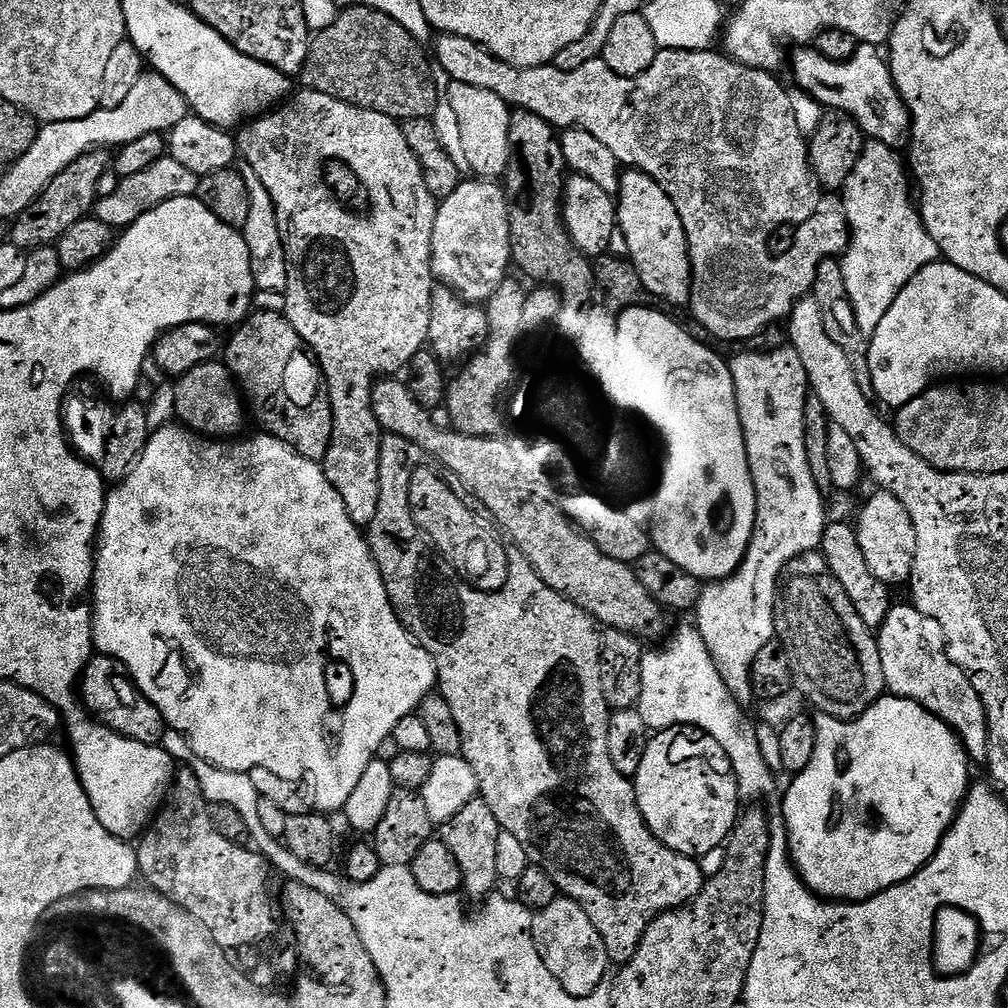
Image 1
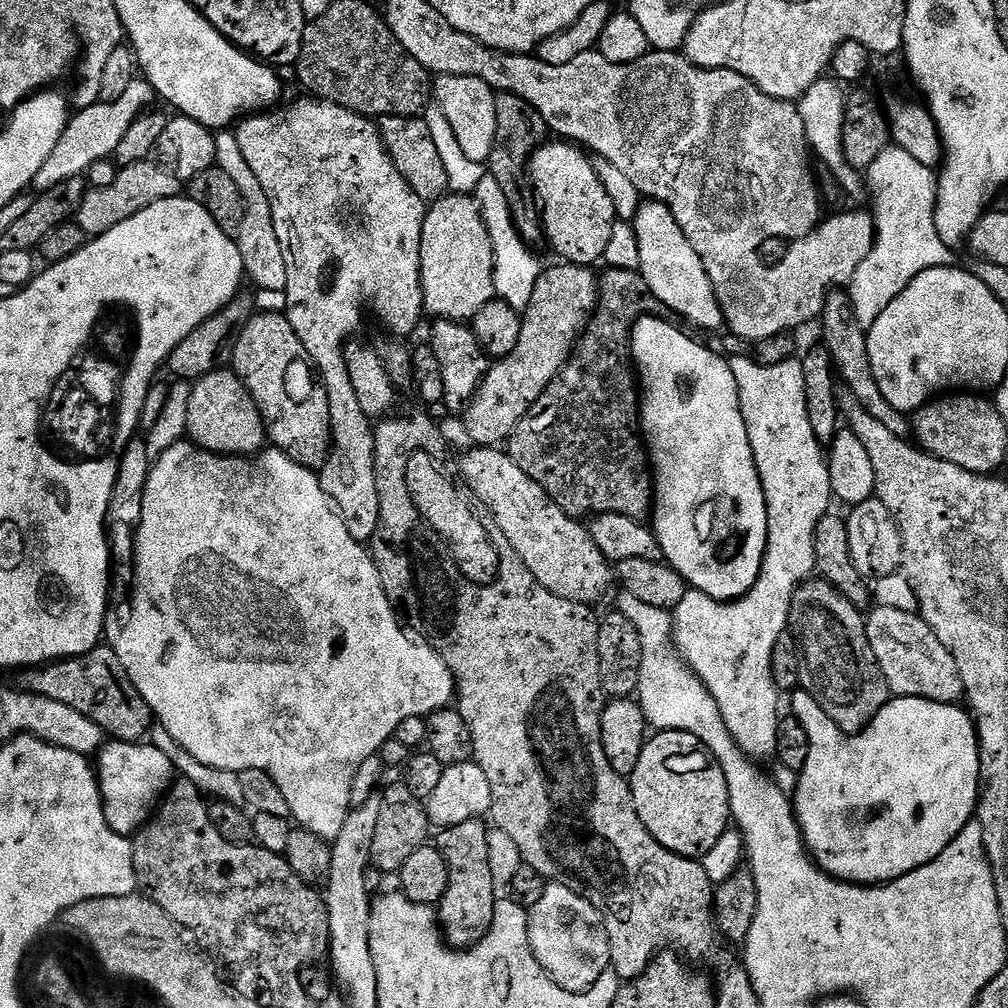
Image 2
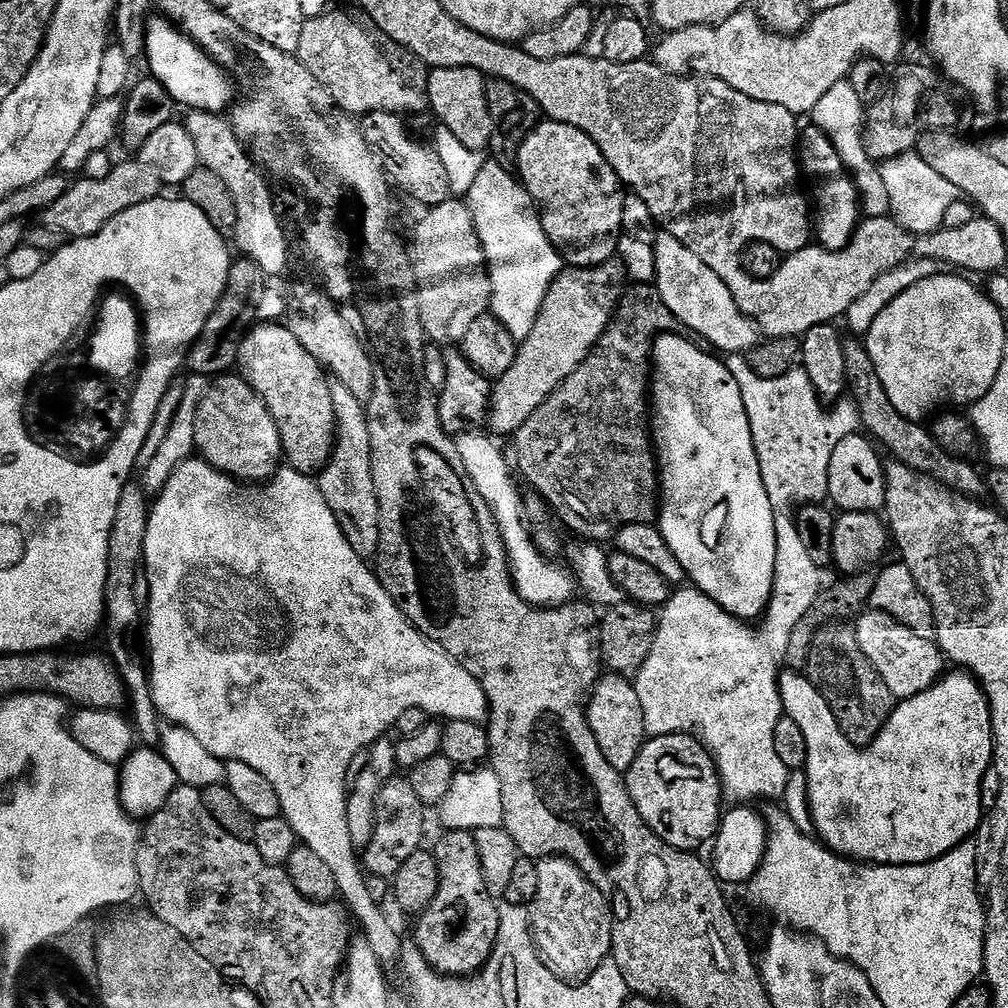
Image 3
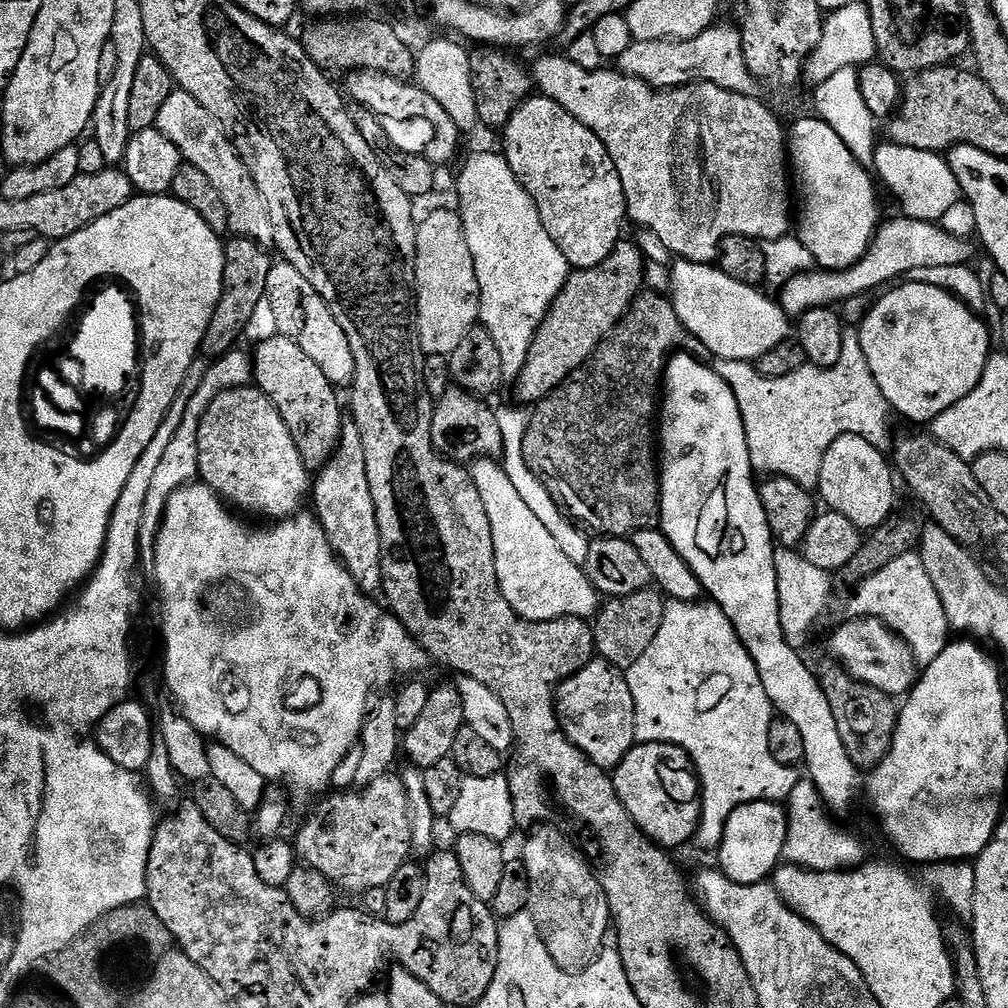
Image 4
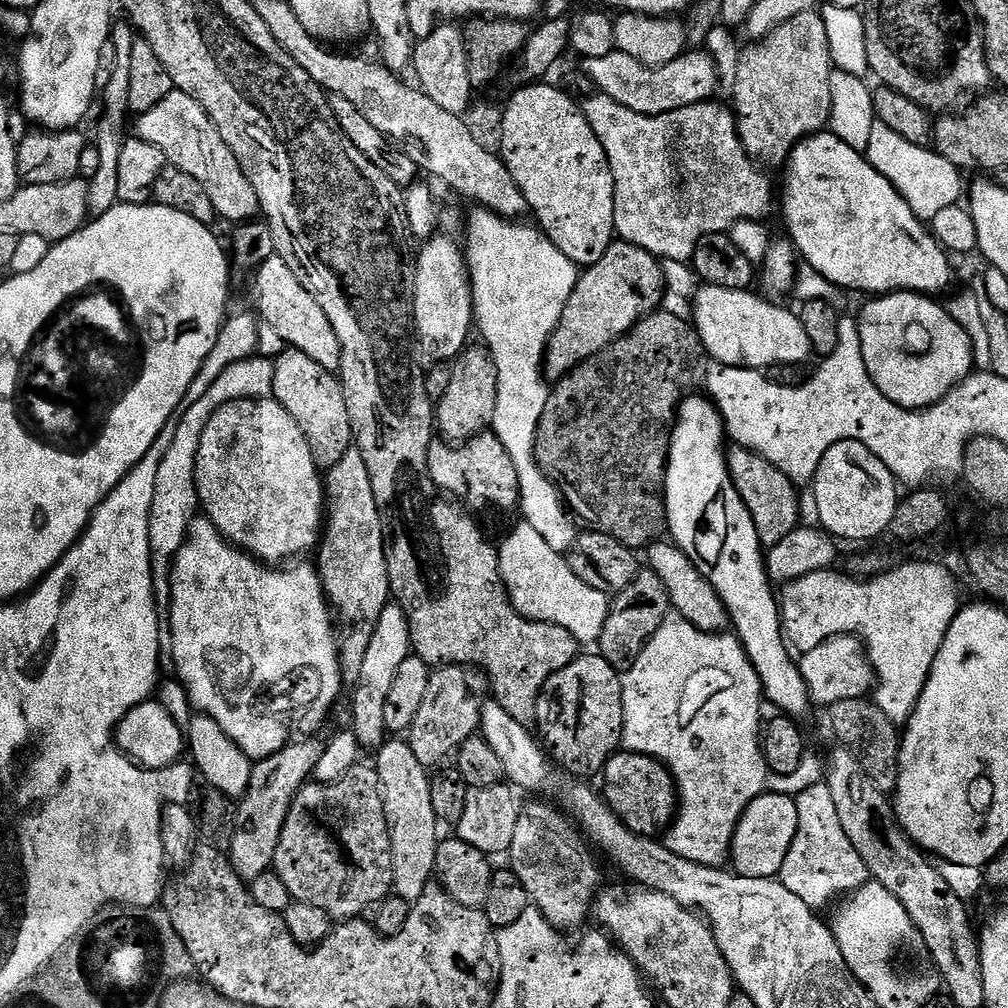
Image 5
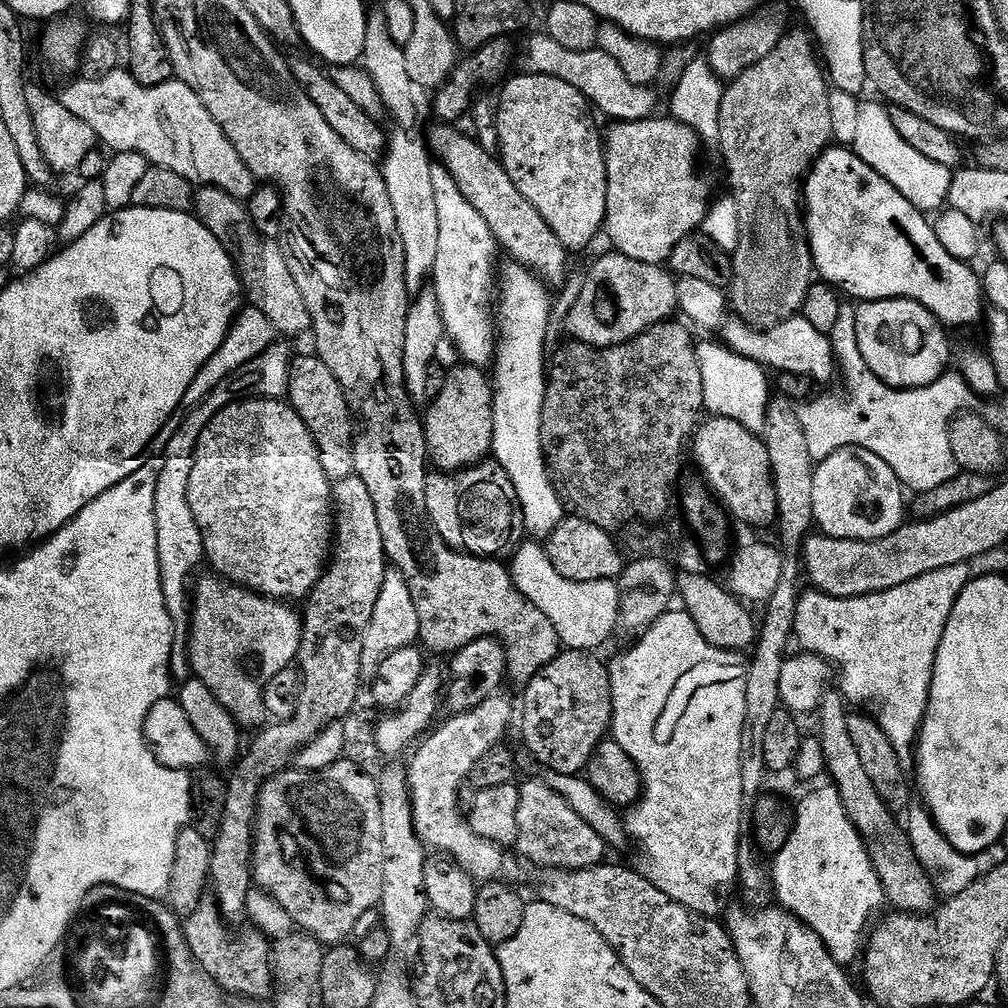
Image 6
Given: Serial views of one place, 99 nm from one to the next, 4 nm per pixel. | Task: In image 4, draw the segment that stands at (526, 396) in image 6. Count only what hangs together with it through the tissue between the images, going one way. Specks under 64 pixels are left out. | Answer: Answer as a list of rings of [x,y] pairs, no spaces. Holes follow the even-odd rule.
[[[476,152],[464,164],[458,178],[458,205],[463,233],[474,260],[478,277],[481,325],[487,329],[502,357],[505,381],[514,382],[520,376],[529,357],[536,332],[545,320],[554,298],[571,275],[572,267],[562,250],[558,249],[542,224],[537,204],[517,180],[503,153]],[[520,406],[516,408],[500,408],[496,417],[498,424],[501,427],[502,440],[503,440],[503,453],[502,463],[507,472],[507,477],[510,482],[517,488],[518,494],[525,500],[526,506],[529,507],[537,519],[546,527],[546,530],[553,535],[553,539],[557,540],[558,546],[565,552],[566,558],[574,562],[576,565],[583,567],[587,565],[589,558],[589,546],[591,541],[589,537],[585,537],[582,533],[578,532],[565,518],[565,513],[559,504],[559,501],[552,495],[548,487],[537,478],[535,474],[528,468],[528,463],[525,460],[525,436],[529,428],[531,420],[531,413]]]

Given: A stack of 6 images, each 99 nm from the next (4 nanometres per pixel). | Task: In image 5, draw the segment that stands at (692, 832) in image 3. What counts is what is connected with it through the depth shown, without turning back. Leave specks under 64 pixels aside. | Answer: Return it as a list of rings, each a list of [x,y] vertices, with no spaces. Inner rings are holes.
[[[620,750],[606,762],[602,779],[604,779],[604,788],[602,787],[604,799],[624,819],[626,827],[634,832],[656,834],[660,827],[663,829],[673,819],[677,811],[676,779],[673,778],[672,771],[664,765],[663,760],[644,756],[640,752]]]

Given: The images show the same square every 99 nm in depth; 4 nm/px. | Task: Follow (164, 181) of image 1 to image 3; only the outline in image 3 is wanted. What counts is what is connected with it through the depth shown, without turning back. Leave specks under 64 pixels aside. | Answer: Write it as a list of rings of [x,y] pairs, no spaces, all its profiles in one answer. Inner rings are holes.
[[[133,158],[125,164],[117,163],[110,170],[107,178],[97,180],[77,179],[58,202],[45,208],[42,213],[42,223],[54,230],[62,230],[66,238],[93,236],[103,230],[118,214],[130,210],[147,200],[157,199],[161,195],[162,181],[147,164]]]

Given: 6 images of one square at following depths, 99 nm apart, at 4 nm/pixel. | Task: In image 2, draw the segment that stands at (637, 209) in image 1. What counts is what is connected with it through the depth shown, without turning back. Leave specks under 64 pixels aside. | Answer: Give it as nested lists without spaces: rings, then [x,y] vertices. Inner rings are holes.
[[[655,202],[641,203],[636,211],[634,227],[636,252],[640,255],[638,271],[644,277],[647,291],[652,291],[670,311],[685,316],[690,323],[700,328],[723,329],[724,315],[706,274],[706,266],[702,266],[702,258],[698,258],[694,246],[690,246],[686,234],[682,234],[668,207]]]

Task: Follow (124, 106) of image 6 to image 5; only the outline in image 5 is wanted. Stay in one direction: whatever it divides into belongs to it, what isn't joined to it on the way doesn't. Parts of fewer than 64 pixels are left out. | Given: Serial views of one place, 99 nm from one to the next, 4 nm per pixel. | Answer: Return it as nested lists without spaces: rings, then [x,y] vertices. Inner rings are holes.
[[[173,90],[166,98],[162,98],[162,102],[158,102],[158,106],[154,106],[154,110],[139,113],[137,120],[140,121],[136,124],[135,135],[139,139],[158,146],[158,150],[166,154],[171,167],[180,168],[186,174],[194,174],[194,178],[206,186],[206,194],[210,194],[210,202],[214,202],[217,217],[247,222],[261,215],[254,186],[241,174],[234,154],[226,142],[222,142],[193,96]],[[227,176],[237,176],[236,184],[240,187],[237,192],[228,192]]]

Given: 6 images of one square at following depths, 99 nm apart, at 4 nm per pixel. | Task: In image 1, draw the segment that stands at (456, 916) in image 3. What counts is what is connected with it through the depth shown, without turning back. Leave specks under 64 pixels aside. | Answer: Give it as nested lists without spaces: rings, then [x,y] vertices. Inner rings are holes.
[[[482,798],[471,800],[462,810],[458,810],[458,814],[454,814],[454,818],[443,829],[444,845],[450,850],[450,854],[454,854],[454,858],[458,858],[464,882],[462,892],[469,901],[483,901],[497,891],[498,840],[501,831],[498,818],[494,818],[494,810],[490,810],[490,806]]]

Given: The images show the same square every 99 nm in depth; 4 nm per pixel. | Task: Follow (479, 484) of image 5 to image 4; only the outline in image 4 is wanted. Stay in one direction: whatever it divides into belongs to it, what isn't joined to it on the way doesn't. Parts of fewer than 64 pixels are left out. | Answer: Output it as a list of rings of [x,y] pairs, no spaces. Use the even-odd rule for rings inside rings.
[[[451,386],[446,390],[446,394],[435,401],[432,410],[432,445],[435,446],[437,453],[443,459],[461,466],[471,465],[473,460],[499,457],[504,448],[501,427],[498,424],[496,413],[495,407],[491,408],[488,402],[473,396],[465,388]]]

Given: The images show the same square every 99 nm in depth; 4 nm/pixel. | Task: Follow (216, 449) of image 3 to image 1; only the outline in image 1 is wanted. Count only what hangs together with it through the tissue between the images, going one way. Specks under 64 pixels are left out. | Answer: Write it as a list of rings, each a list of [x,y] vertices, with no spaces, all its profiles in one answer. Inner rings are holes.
[[[223,362],[194,366],[174,384],[175,419],[183,427],[209,438],[232,438],[246,420],[246,404],[232,371]]]

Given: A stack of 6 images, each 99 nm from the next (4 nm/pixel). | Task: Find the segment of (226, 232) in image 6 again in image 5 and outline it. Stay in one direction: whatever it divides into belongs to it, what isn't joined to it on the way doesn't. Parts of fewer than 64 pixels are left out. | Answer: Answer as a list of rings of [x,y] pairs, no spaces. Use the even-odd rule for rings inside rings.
[[[272,256],[255,269],[256,304],[258,316],[265,325],[272,327],[272,332],[280,340],[285,340],[288,348],[297,348],[306,358],[314,358],[318,366],[339,373],[342,346],[338,342],[338,334],[334,334],[334,326],[330,326],[330,318],[326,318],[326,310],[318,306],[314,294],[294,278],[294,270],[286,266],[281,256]]]

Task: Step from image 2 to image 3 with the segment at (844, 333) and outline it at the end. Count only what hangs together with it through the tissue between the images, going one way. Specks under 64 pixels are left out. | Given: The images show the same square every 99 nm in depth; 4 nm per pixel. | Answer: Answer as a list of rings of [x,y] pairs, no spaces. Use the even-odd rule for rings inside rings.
[[[849,343],[844,353],[850,396],[856,407],[860,409],[860,423],[866,429],[867,435],[881,445],[884,443],[896,455],[893,457],[899,463],[910,466],[915,472],[926,472],[936,477],[941,484],[947,484],[949,488],[962,492],[965,496],[979,497],[981,495],[979,492],[983,493],[986,488],[985,477],[979,476],[964,461],[967,459],[957,458],[953,453],[946,452],[923,423],[907,420],[902,414],[898,414],[898,410],[894,410],[894,402],[886,398],[886,390],[874,370],[874,362],[870,362],[867,347],[863,343]]]

